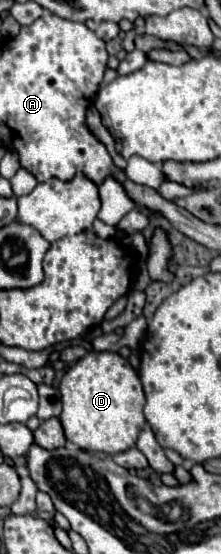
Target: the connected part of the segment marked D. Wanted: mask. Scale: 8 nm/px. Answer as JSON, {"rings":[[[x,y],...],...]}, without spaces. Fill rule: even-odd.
{"rings":[[[90,351],[60,381],[62,413],[60,423],[70,443],[86,451],[104,451],[110,455],[128,451],[136,445],[140,429],[146,425],[142,407],[144,391],[140,377],[118,353]]]}

